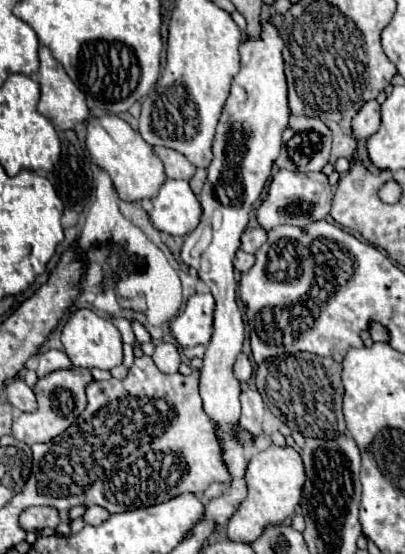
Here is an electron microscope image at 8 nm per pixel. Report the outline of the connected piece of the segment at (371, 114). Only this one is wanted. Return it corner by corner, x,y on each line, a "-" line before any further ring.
371,99
353,117
353,133
355,133
355,139
369,139
379,129
379,125
381,125
379,103
375,99

